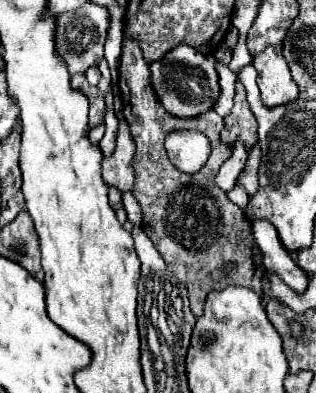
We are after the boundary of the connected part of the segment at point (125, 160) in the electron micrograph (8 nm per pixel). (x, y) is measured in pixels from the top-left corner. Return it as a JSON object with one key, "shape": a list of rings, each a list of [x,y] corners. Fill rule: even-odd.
{"shape":[[[119,121],[119,131],[117,131],[117,145],[115,153],[111,157],[103,159],[103,181],[109,187],[117,187],[119,191],[131,191],[135,175],[133,175],[133,161],[135,155],[135,143],[129,133],[127,121]]]}

